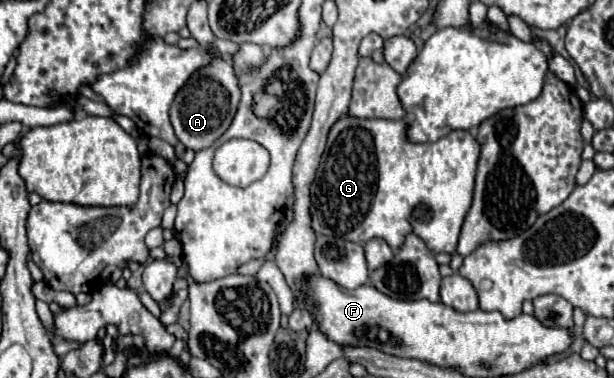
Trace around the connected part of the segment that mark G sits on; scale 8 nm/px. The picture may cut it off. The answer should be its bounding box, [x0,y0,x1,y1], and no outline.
[310,115,480,253]

